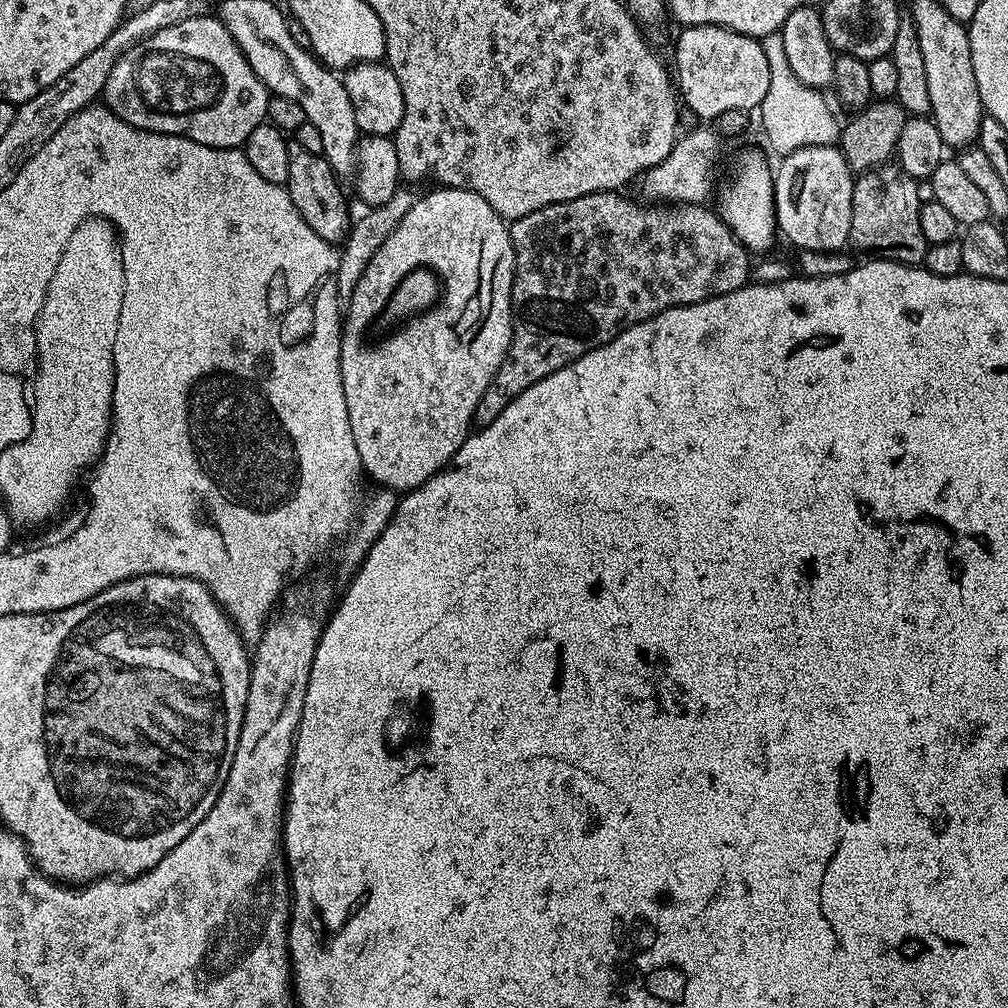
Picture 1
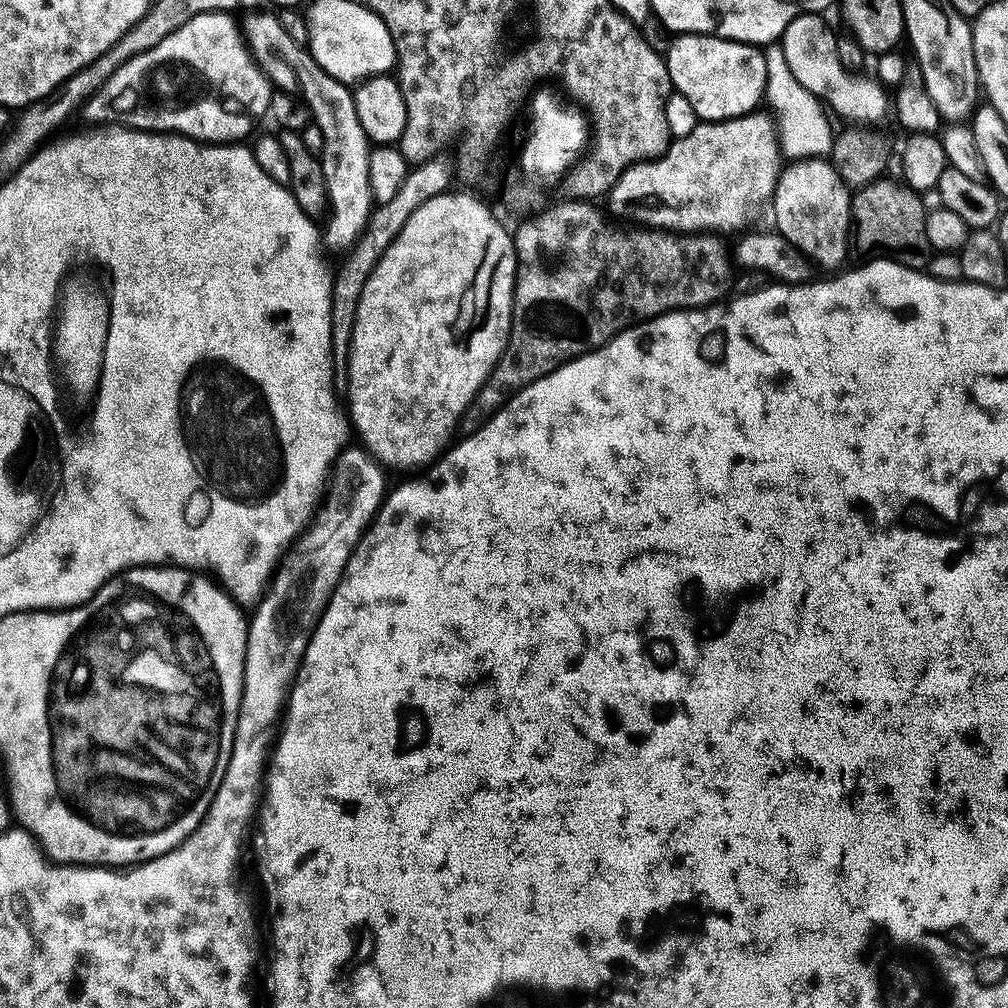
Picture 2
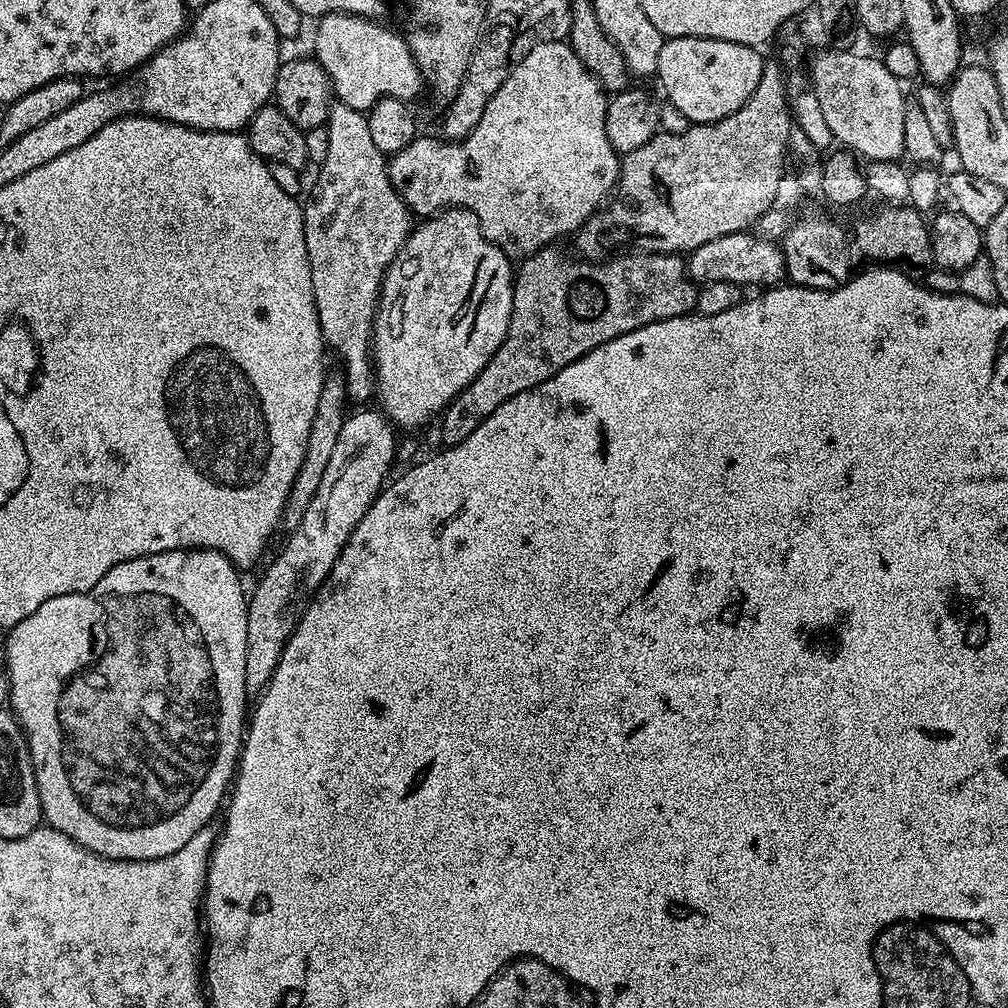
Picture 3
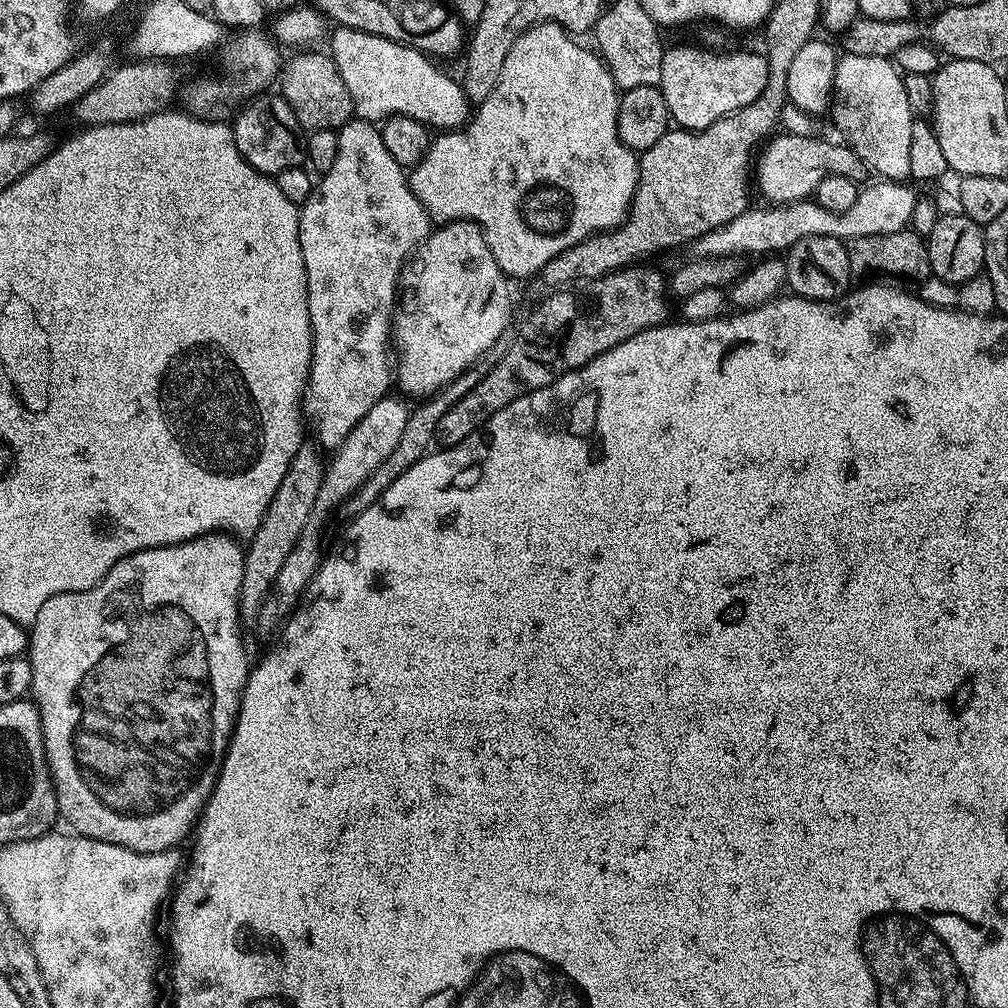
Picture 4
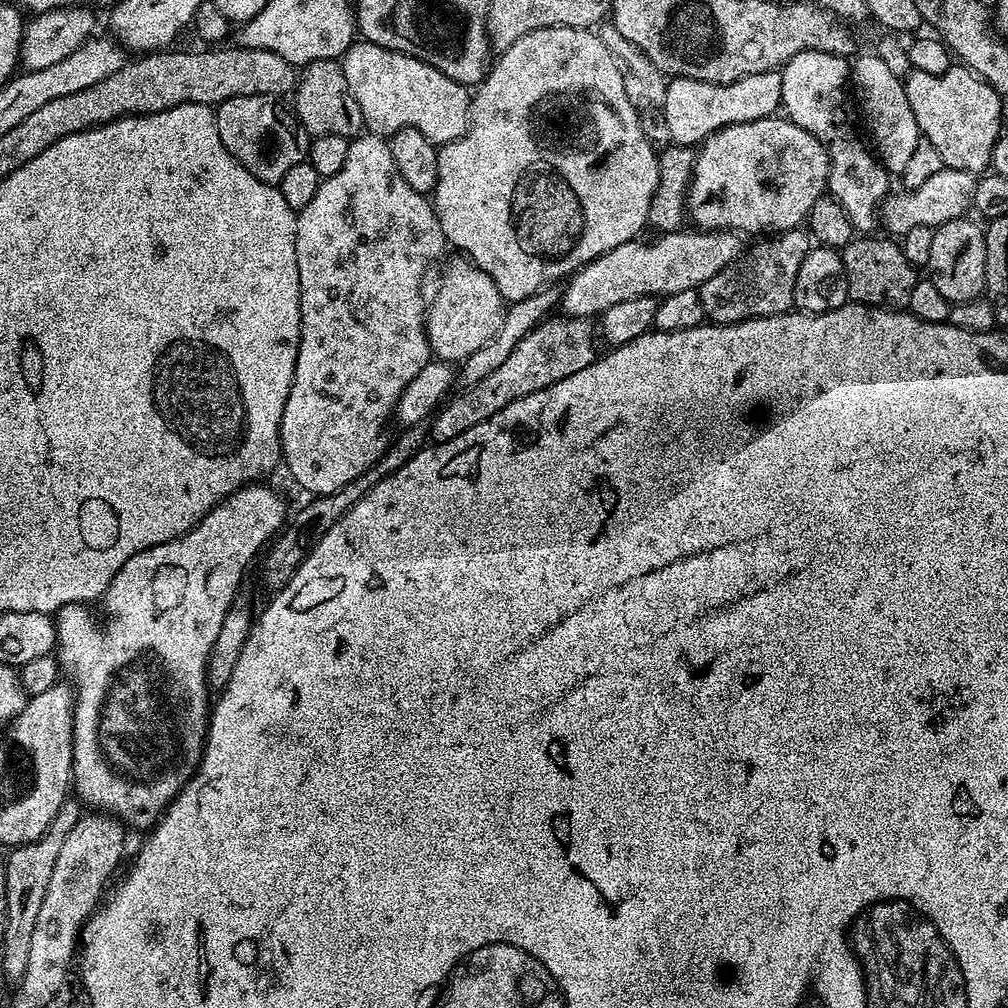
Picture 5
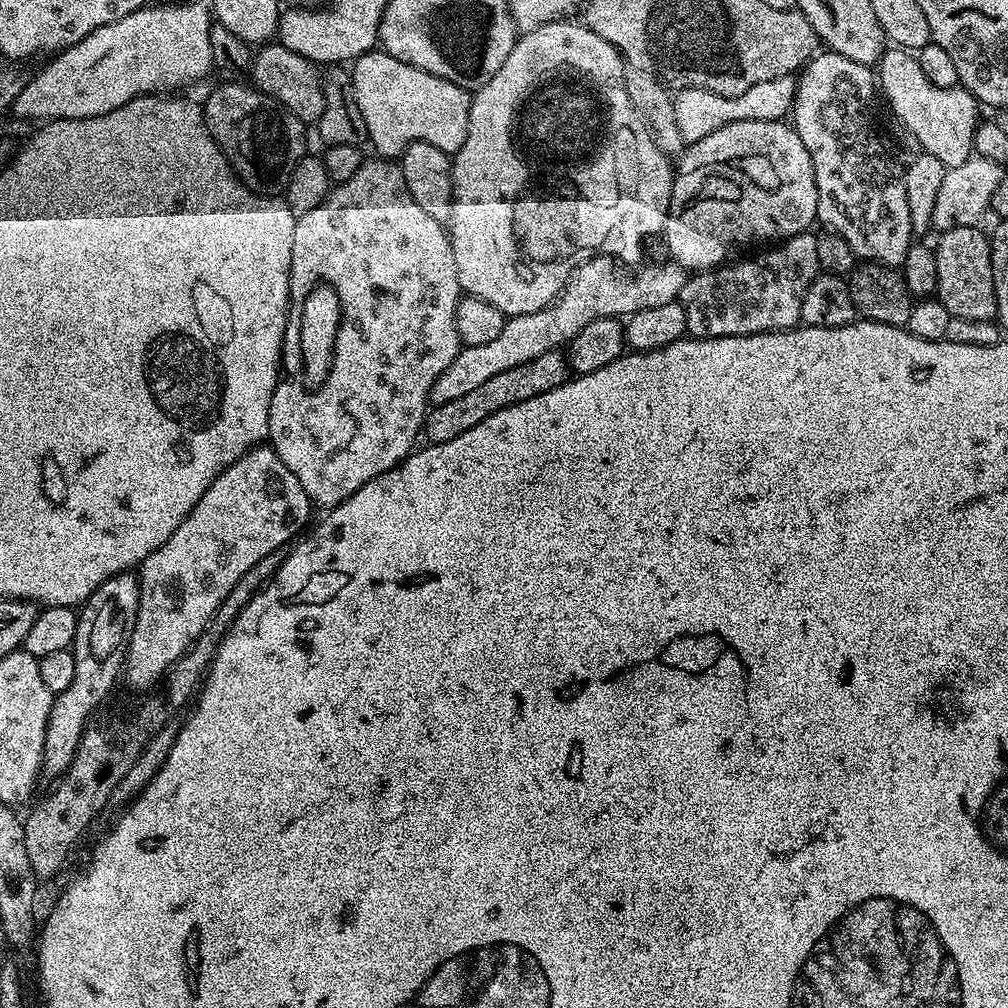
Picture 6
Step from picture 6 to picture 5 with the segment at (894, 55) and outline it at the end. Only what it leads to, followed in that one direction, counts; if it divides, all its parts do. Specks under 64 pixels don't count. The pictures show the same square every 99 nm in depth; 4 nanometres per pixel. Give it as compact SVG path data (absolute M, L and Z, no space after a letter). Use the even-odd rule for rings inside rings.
M953 66L946 74L937 76L912 70L904 80L904 89L921 137L942 154L945 168L980 174L991 165L992 148L1002 135L1000 119L1004 116L1005 104L992 85L969 68Z

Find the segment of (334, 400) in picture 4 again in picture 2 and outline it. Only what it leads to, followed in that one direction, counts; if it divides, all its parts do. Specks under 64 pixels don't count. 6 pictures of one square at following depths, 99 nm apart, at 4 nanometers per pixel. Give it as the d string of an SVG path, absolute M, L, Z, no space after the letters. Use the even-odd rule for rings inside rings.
M252 12L245 20L242 20L242 35L247 43L248 51L252 53L252 59L255 60L260 71L268 77L269 81L277 89L284 90L289 87L288 83L292 80L292 72L296 75L296 84L298 95L301 100L307 104L312 111L312 120L322 130L322 142L324 150L320 153L318 159L322 166L322 174L326 182L328 191L328 200L326 203L326 217L328 216L328 225L323 225L322 240L325 245L332 248L351 249L368 225L368 219L372 216L374 209L374 199L372 196L372 186L370 184L370 141L366 130L362 130L362 122L358 122L358 110L356 109L356 98L353 89L341 80L336 80L322 66L318 66L313 60L311 52L305 45L294 42L286 30L282 30L282 24L279 17L275 14L266 12Z

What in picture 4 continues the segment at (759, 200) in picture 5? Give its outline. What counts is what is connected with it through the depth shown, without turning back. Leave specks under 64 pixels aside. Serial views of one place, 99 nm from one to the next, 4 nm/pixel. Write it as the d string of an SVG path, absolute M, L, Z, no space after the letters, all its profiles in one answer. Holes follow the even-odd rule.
M782 134L771 137L754 166L754 180L758 182L761 194L770 204L796 203L811 197L823 178L842 176L848 180L861 181L868 169L855 151L846 144L834 144L828 140L802 134Z

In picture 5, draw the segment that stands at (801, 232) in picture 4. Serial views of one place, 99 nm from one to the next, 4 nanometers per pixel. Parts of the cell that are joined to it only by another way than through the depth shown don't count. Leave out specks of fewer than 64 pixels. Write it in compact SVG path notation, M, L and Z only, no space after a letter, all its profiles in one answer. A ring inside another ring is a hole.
M944 167L938 170L938 174L933 174L928 181L922 182L922 186L911 190L899 190L900 192L893 191L880 205L879 219L896 238L902 238L906 230L914 230L914 226L926 226L934 230L940 224L961 219L967 213L964 211L972 208L976 181L977 177L971 172ZM684 231L657 235L656 244L643 244L643 239L640 238L628 240L573 272L562 288L563 315L596 318L610 306L626 302L630 298L663 298L678 294L678 290L699 289L700 285L714 278L718 270L722 270L742 254L741 237L735 231Z

